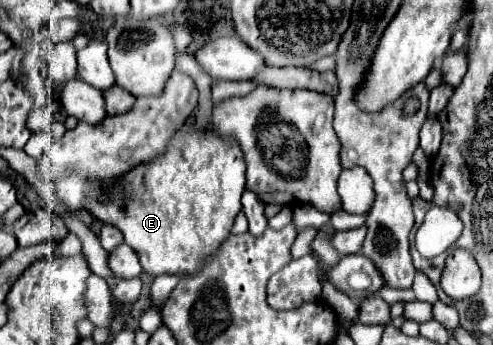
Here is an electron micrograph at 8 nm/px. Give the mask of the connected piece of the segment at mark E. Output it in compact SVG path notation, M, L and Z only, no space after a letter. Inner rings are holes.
M183 125L169 141L165 155L125 175L123 193L127 193L127 185L131 191L129 197L119 197L111 203L87 201L87 209L99 221L111 223L123 233L125 243L137 251L145 275L197 275L201 265L205 265L231 235L233 219L241 211L241 195L245 191L245 163L239 145L231 139L221 139L213 131L201 133L195 125L191 129Z

